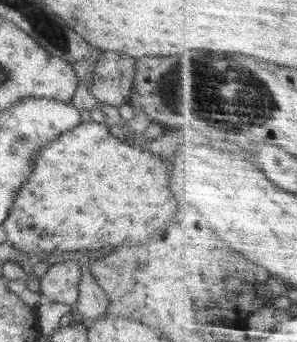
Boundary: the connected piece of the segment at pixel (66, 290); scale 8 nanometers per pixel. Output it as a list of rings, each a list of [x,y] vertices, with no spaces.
[[[73,260],[49,265],[37,287],[44,301],[64,303],[71,307],[78,301],[81,279],[80,264]]]

